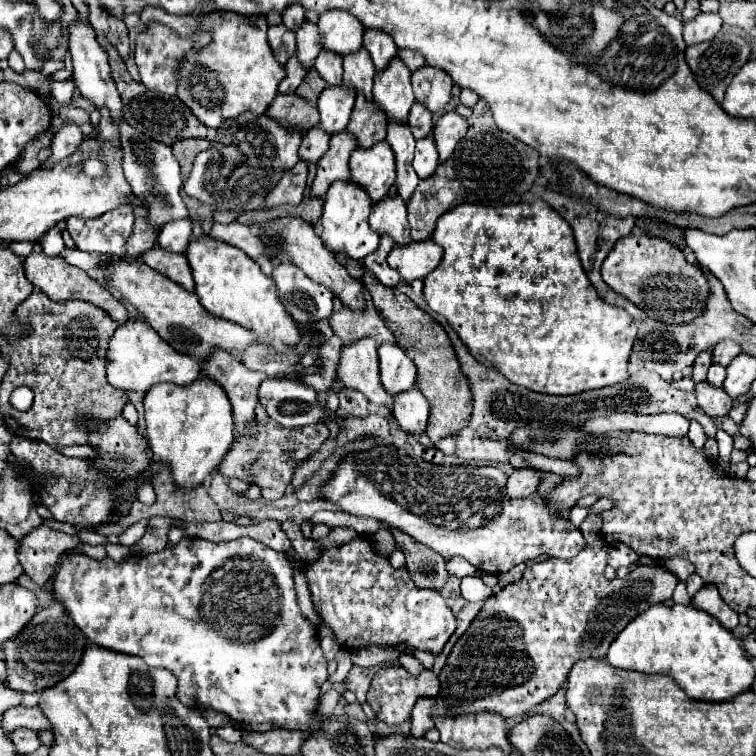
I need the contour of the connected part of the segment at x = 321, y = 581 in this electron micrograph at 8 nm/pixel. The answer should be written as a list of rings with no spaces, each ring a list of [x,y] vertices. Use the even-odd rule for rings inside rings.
[[[358,536],[352,542],[336,546],[336,548],[322,548],[320,556],[314,562],[306,562],[304,576],[306,576],[312,604],[318,616],[334,634],[336,642],[350,652],[364,648],[364,646],[372,646],[372,644],[376,646],[406,644],[416,650],[430,650],[438,654],[442,646],[446,644],[446,640],[456,630],[456,618],[450,606],[446,604],[446,600],[438,594],[438,590],[418,588],[408,568],[406,566],[394,568],[388,556],[380,554],[368,538]]]

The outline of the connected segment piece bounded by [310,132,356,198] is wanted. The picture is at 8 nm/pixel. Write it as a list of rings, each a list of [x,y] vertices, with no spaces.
[[[348,132],[332,134],[330,136],[330,148],[318,162],[316,178],[310,186],[310,194],[316,198],[322,198],[328,190],[328,186],[336,180],[350,180],[348,172],[348,160],[350,154],[356,150],[356,140]]]

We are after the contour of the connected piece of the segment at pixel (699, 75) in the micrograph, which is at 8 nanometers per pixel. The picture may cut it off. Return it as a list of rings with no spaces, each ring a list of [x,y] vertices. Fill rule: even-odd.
[[[720,32],[716,34],[714,40],[710,42],[702,42],[702,44],[694,44],[686,48],[686,62],[698,82],[698,86],[702,90],[706,90],[718,104],[724,100],[724,92],[728,88],[728,84],[732,82],[734,74],[744,66],[744,62],[750,58],[750,44],[736,34],[726,34]]]

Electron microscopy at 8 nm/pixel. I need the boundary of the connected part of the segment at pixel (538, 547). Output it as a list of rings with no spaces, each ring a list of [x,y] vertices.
[[[378,444],[364,452],[352,452],[338,462],[338,468],[330,474],[326,484],[320,488],[322,500],[332,502],[340,510],[352,516],[366,516],[386,522],[392,528],[400,528],[414,540],[424,542],[444,558],[462,556],[472,566],[490,574],[504,574],[520,562],[536,560],[538,556],[550,558],[574,558],[586,546],[580,530],[564,520],[560,514],[550,514],[540,498],[532,494],[526,498],[506,496],[506,476],[494,466],[470,466],[470,464],[430,464],[416,462],[402,456],[394,446]]]

